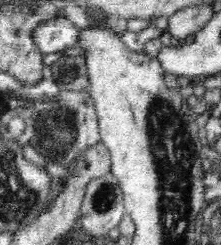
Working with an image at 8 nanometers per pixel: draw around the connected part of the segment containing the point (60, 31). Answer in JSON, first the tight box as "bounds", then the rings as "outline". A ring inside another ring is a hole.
{"bounds":[35,17,83,54],"outline":[[[60,17],[43,22],[35,32],[35,41],[41,45],[43,53],[55,54],[55,52],[71,50],[72,46],[81,45],[81,38],[83,38],[81,32],[71,21]]]}

